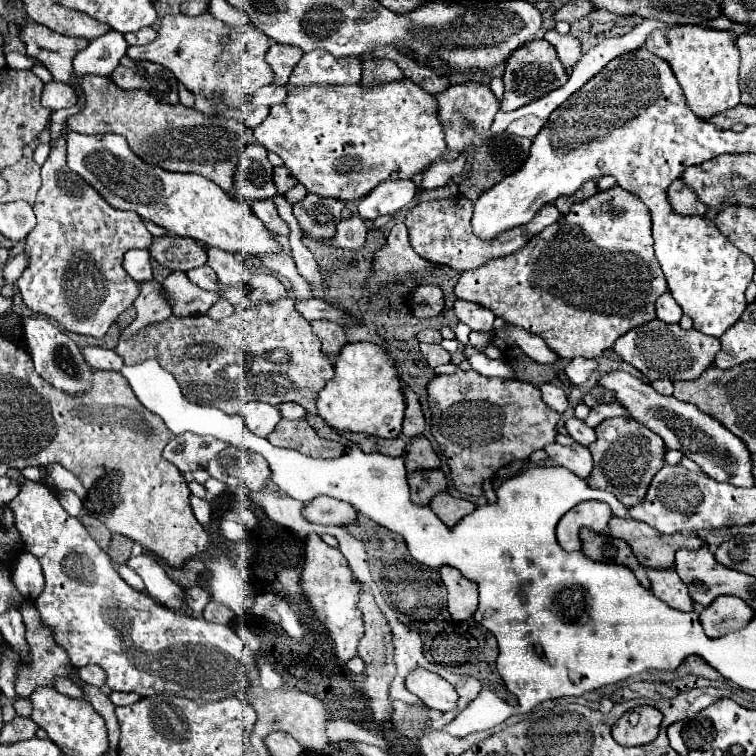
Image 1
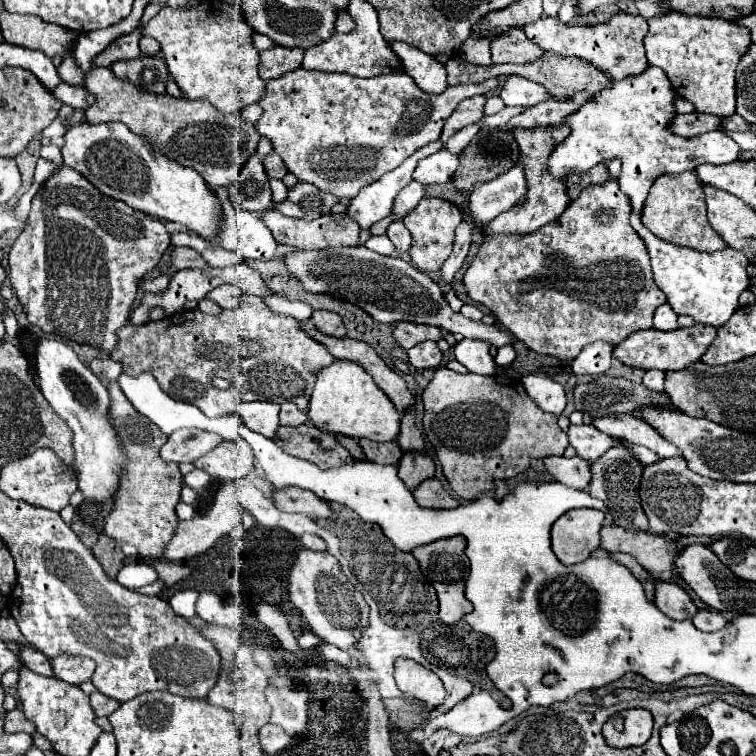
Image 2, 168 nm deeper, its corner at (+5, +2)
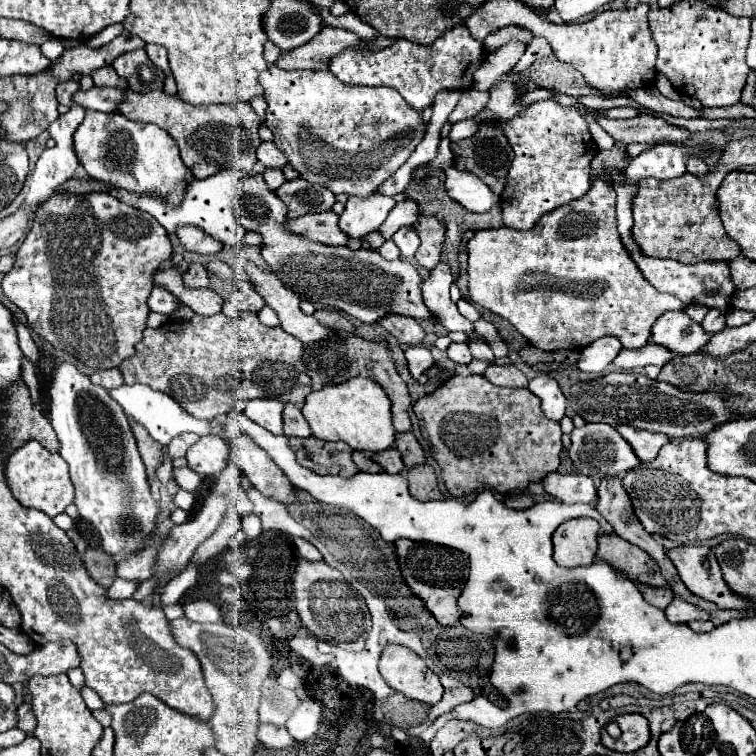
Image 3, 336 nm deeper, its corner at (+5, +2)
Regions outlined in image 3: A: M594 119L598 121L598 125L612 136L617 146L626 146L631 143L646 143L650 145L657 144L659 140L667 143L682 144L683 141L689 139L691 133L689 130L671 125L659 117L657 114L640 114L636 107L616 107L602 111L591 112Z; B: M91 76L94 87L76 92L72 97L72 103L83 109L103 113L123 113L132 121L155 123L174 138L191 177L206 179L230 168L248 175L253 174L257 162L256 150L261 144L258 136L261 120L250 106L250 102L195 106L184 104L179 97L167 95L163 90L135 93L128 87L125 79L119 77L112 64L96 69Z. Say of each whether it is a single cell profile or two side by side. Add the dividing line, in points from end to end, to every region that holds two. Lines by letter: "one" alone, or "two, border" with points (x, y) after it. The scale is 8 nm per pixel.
A: two, border (602, 112), (616, 119), (631, 118), (640, 114)
B: two, border (94, 86), (116, 86), (124, 91), (122, 102), (117, 107), (118, 111)

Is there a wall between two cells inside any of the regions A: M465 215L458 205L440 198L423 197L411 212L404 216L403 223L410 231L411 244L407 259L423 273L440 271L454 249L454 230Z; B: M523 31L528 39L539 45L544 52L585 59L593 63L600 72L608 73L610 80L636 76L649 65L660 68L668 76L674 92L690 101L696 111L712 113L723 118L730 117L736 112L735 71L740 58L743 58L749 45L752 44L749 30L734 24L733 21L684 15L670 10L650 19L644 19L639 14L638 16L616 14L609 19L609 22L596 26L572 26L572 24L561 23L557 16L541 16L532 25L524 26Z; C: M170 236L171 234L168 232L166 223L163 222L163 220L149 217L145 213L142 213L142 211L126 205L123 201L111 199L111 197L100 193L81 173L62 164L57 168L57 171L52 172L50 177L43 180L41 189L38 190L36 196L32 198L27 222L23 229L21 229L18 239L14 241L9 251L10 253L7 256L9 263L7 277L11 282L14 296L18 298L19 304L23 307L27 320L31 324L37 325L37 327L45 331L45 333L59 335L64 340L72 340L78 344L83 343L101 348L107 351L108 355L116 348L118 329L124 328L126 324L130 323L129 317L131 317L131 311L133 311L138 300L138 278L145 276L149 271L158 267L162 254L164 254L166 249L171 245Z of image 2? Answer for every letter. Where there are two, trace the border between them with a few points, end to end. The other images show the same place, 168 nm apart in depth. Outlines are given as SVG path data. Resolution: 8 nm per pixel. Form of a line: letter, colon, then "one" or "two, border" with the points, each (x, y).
A: one
B: two, border (647, 19), (647, 32), (643, 37), (642, 43), (645, 58), (649, 64)
C: one

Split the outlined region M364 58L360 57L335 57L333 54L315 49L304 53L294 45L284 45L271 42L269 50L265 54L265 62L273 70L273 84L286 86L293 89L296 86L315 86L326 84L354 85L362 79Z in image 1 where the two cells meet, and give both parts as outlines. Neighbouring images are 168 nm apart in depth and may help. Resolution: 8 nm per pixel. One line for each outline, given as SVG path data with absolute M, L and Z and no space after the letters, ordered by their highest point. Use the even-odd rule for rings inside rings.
M271 42L269 50L265 54L265 62L273 70L273 84L277 86L288 86L289 76L302 59L304 52L294 45L284 45Z
M321 49L309 51L295 65L287 87L293 89L296 86L360 83L363 61L362 56L335 57Z

